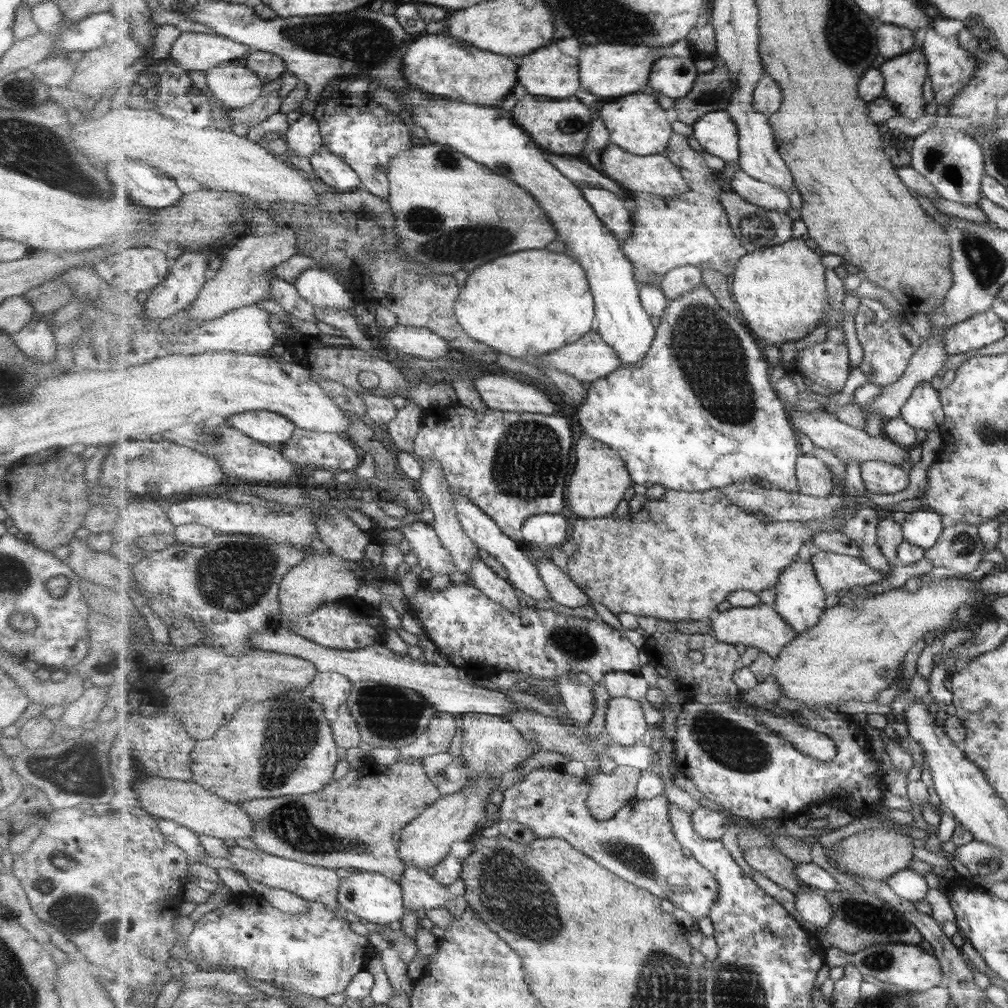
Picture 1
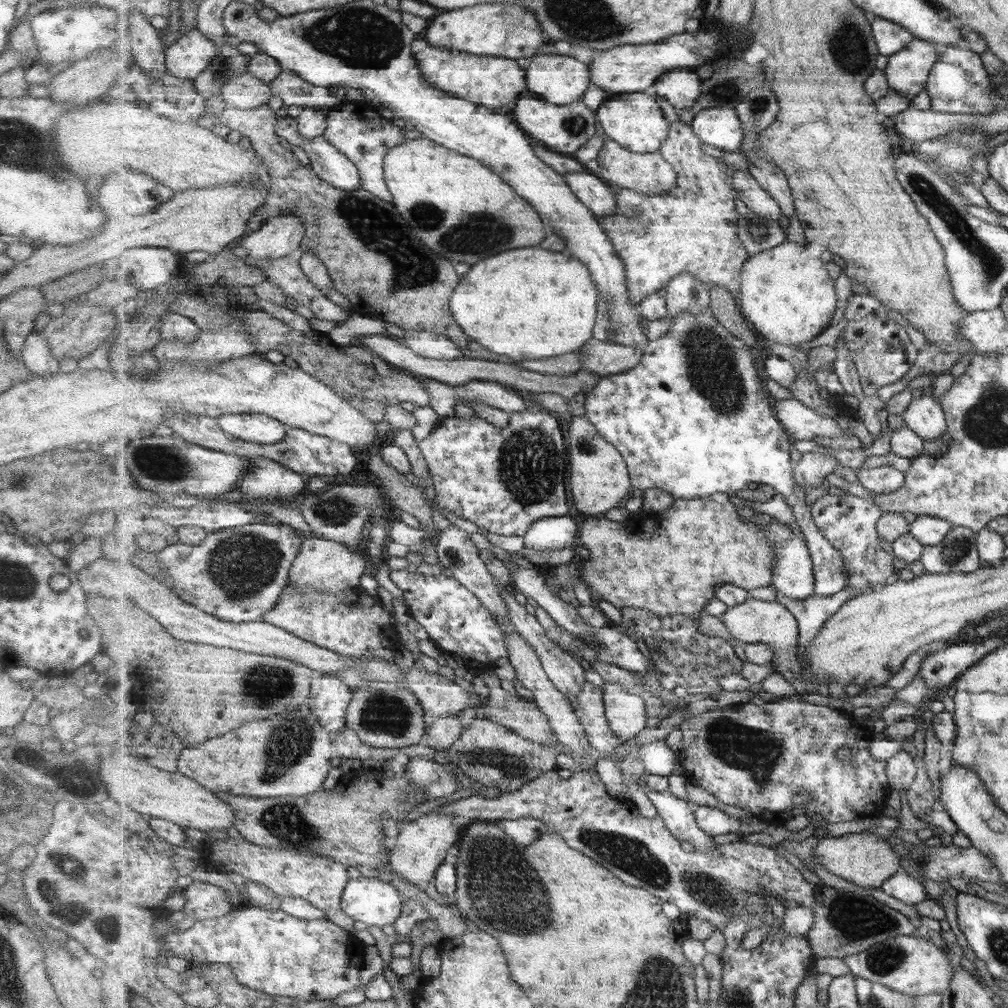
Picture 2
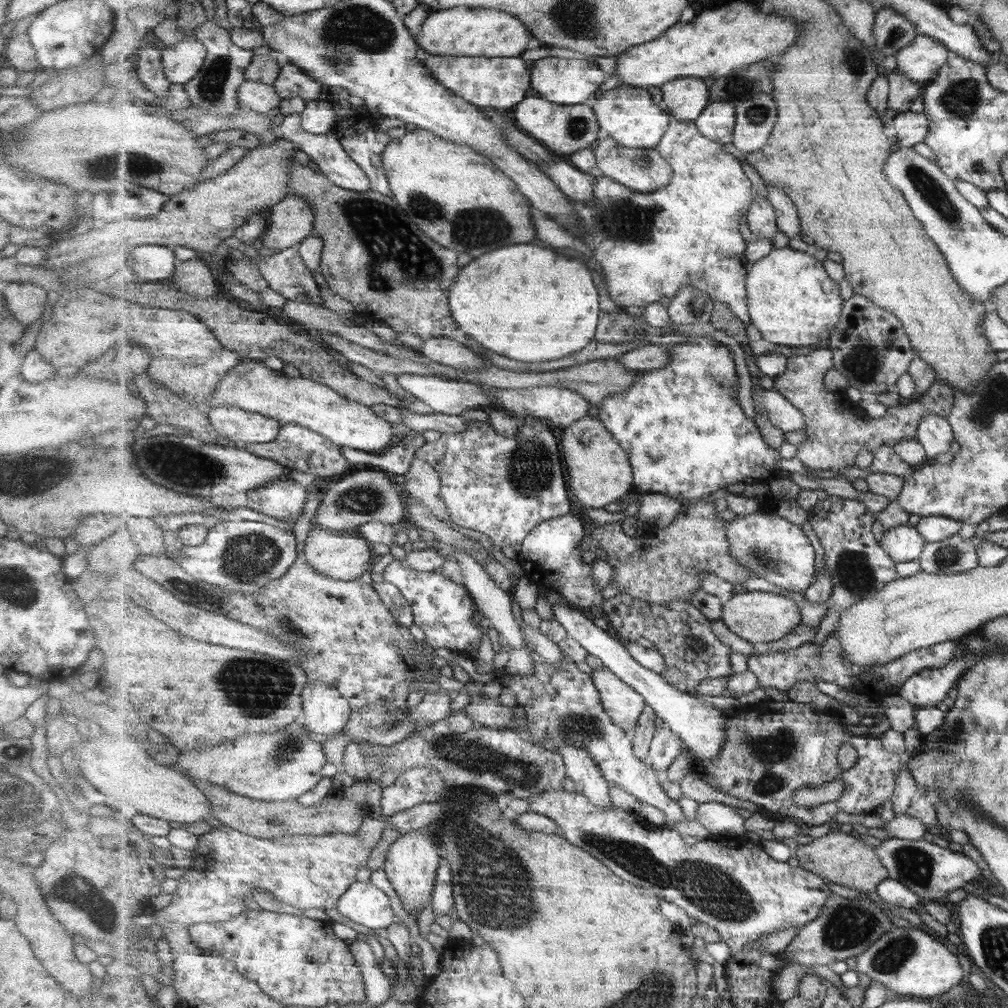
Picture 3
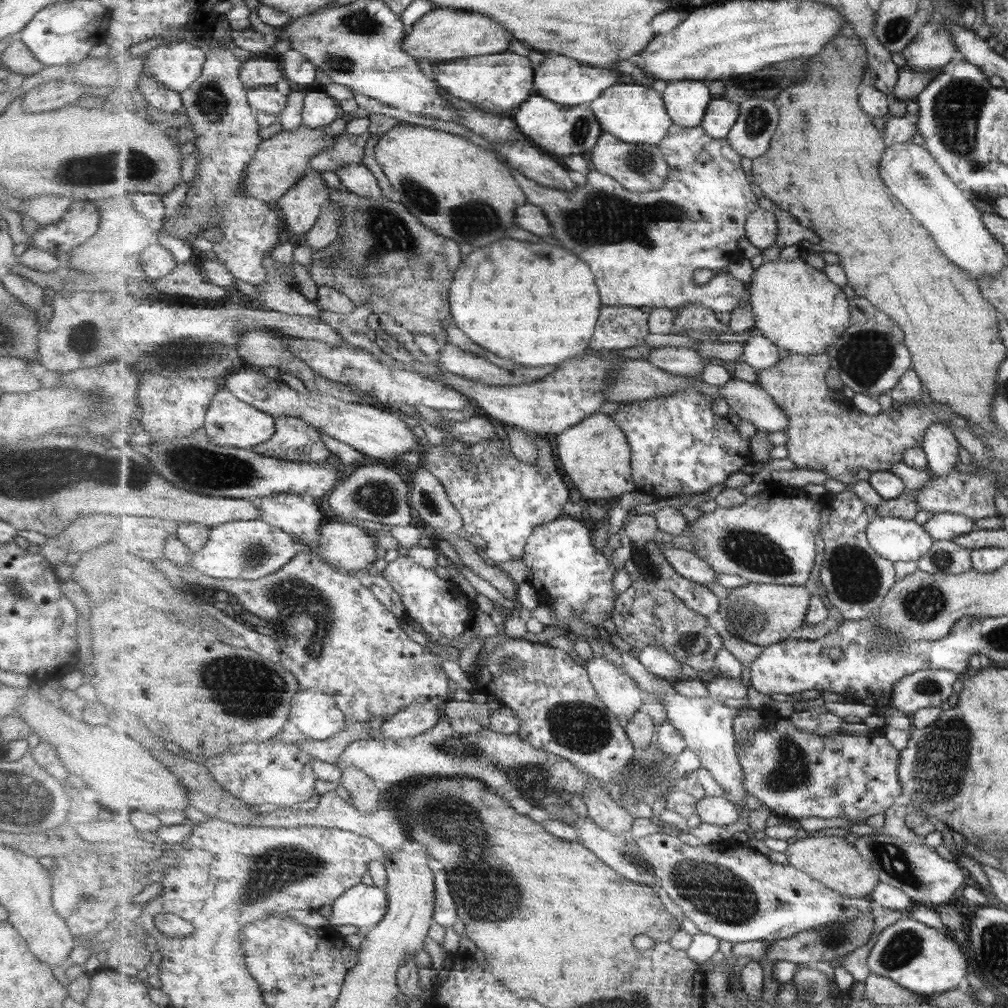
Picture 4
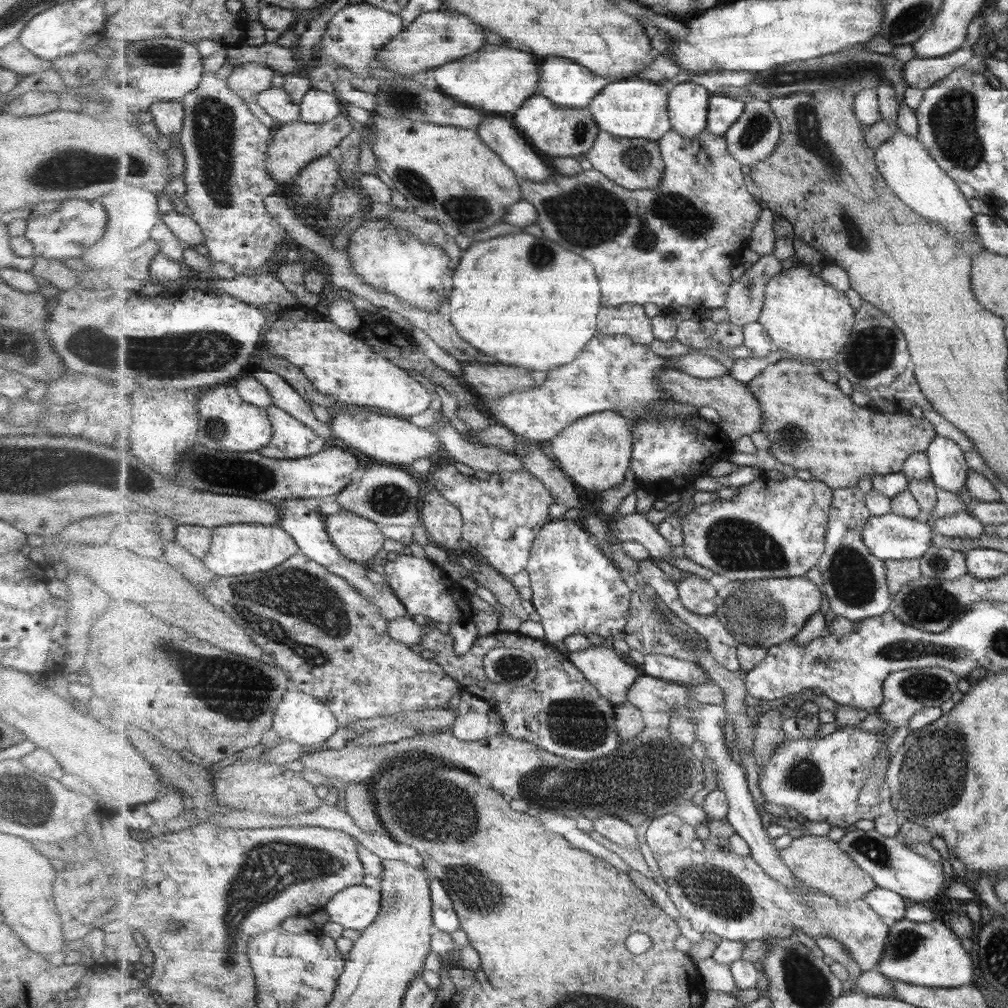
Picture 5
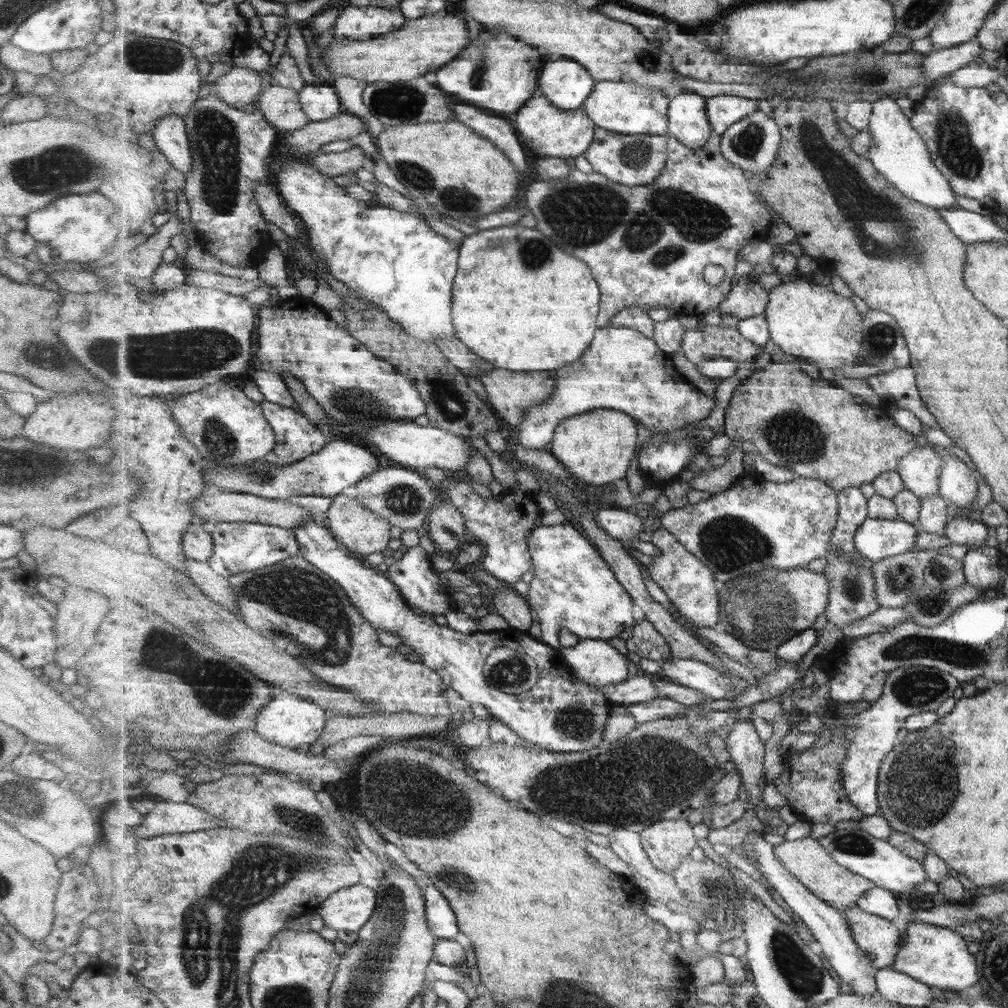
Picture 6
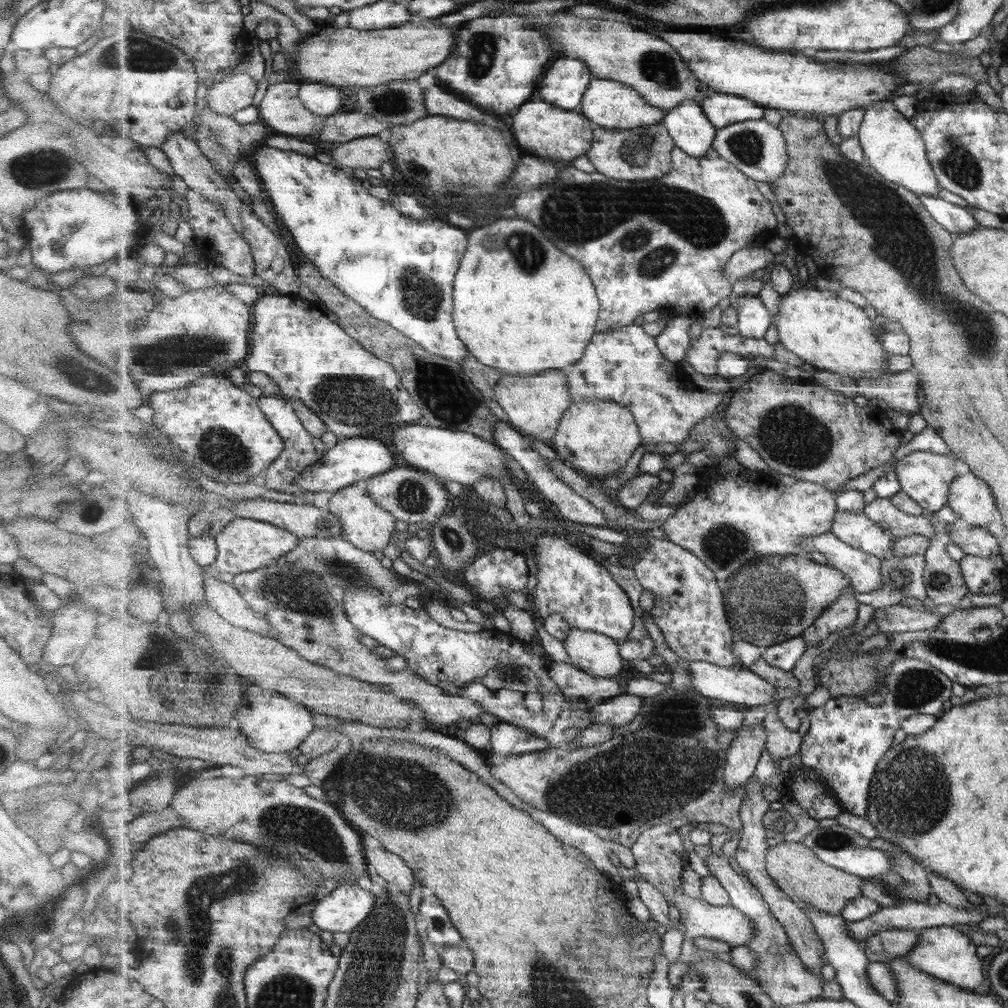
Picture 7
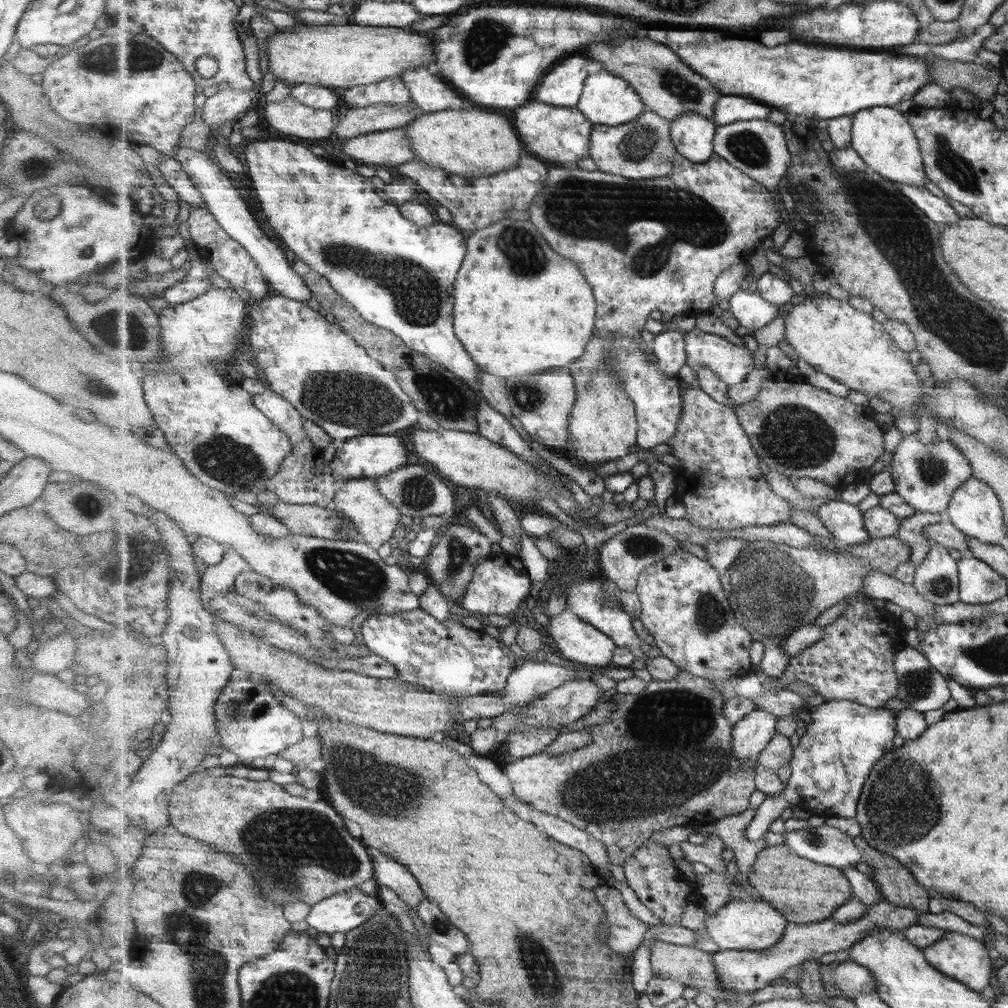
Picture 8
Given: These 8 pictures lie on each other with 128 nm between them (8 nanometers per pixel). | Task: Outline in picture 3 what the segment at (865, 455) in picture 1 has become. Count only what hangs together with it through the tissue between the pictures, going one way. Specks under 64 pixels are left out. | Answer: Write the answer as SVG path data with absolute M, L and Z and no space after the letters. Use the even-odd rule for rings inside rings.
M759 390L752 396L754 407L763 416L769 419L769 422L784 430L785 432L795 432L804 430L806 420L802 412L797 409L787 398L783 397L775 390Z

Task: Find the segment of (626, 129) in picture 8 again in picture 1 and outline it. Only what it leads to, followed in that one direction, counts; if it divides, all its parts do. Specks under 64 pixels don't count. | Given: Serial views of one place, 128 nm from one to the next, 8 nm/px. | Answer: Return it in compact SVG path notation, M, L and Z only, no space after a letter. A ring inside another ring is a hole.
M611 142L599 153L599 156L598 169L633 193L649 192L655 197L676 197L690 189L690 183L686 181L685 174L682 174L681 167L675 166L665 154L639 156Z

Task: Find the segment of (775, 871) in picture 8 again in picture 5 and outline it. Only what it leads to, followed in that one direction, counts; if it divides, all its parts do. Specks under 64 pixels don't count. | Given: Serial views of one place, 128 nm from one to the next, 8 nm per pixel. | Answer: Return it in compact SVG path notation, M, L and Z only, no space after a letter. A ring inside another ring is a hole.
M794 835L792 843L780 851L781 858L794 876L807 883L811 888L817 888L823 894L837 898L839 901L854 902L863 899L867 893L877 888L871 875L850 854L839 847L839 842L829 840L827 836L799 836Z

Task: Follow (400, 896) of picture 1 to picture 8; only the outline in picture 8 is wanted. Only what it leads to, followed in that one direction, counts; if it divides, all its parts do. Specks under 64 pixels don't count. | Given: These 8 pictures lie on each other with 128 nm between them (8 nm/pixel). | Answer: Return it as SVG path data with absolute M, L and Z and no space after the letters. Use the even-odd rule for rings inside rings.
M359 888L334 894L314 904L305 918L308 926L326 935L358 929L380 912L381 901Z

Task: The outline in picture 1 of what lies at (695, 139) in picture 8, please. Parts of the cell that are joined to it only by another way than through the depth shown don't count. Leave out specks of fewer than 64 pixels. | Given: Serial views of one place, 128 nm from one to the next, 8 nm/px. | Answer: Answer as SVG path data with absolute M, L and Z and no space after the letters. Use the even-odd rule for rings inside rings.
M663 57L655 62L649 85L673 99L685 98L694 89L698 74L692 57Z

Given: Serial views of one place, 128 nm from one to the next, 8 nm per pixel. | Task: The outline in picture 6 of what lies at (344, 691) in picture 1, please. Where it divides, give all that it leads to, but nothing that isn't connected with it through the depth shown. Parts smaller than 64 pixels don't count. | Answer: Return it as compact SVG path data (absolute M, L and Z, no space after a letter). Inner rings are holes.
M276 688L274 697L258 714L258 723L254 731L271 743L295 749L303 744L315 744L323 729L326 729L329 717L328 711L318 703L309 702L300 695Z

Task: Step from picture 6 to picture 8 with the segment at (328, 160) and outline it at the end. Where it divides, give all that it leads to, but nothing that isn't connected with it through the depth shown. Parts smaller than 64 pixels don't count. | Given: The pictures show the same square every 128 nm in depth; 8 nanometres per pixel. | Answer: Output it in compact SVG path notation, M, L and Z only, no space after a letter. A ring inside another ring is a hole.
M404 129L357 135L343 145L343 154L356 164L397 166L416 159L414 144Z

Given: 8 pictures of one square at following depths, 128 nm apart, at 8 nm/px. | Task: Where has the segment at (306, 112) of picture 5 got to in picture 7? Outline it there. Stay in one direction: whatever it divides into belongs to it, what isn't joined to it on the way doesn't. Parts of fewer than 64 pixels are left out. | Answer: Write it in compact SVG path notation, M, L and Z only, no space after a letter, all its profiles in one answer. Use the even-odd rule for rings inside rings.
M300 83L300 99L315 114L328 117L341 110L343 90L336 86L321 83Z

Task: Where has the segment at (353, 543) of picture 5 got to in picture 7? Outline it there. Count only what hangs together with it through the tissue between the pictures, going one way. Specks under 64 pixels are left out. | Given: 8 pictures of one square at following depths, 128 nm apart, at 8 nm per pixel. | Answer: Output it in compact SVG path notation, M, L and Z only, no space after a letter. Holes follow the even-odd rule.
M353 485L346 489L338 490L328 501L329 510L337 515L343 525L345 536L349 542L355 543L361 550L371 551L383 550L389 546L391 538L396 535L395 522L398 518L385 510L379 503L363 488Z

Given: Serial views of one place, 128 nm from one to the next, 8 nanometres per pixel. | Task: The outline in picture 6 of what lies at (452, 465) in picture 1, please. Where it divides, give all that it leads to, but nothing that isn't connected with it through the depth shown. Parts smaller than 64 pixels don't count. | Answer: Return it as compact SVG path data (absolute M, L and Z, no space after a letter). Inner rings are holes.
M453 474L453 482L447 487L447 498L466 518L468 539L482 545L484 557L483 569L495 576L503 584L511 585L519 582L523 574L527 574L534 566L530 553L529 534L539 526L541 510L533 501L530 491L533 487L525 486L503 488L493 491L491 499L482 498L473 493L473 488ZM525 536L528 536L525 541Z

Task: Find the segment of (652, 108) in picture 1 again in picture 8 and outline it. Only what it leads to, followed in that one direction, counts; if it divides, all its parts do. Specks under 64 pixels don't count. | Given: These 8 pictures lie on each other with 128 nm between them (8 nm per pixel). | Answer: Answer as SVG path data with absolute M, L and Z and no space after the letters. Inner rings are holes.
M601 68L587 77L582 97L576 107L595 126L599 124L605 126L627 125L649 110L647 104L643 102L642 95L630 85L630 82L627 82L627 79L621 78L605 68Z

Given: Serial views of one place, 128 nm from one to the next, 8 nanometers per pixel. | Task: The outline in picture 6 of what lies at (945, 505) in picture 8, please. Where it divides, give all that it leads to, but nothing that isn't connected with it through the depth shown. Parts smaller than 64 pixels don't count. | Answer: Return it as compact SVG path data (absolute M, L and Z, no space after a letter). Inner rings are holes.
M928 447L913 449L896 472L903 477L907 490L920 498L940 494L943 458Z

